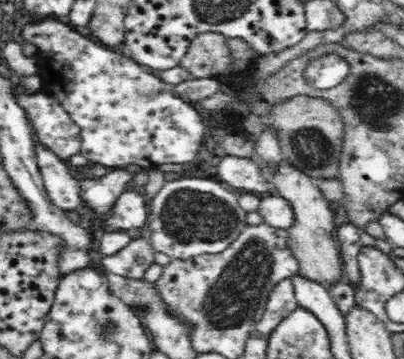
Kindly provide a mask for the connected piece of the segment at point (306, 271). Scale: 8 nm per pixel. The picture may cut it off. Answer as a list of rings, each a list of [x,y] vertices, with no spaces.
[[[286,165],[278,169],[278,174],[274,177],[276,194],[288,199],[294,207],[296,222],[288,231],[293,234],[297,242],[298,259],[301,259],[301,275],[321,281],[335,281],[342,276],[342,257],[340,249],[337,249],[337,241],[333,237],[335,229],[335,217],[333,211],[321,193],[321,189],[314,184],[314,179],[301,173],[297,168]]]

